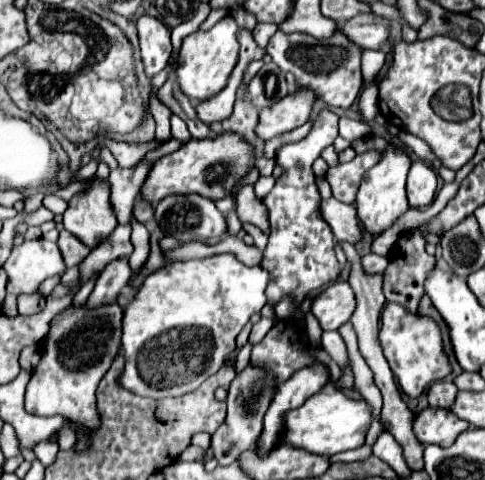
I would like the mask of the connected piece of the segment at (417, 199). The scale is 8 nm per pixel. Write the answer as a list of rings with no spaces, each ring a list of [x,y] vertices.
[[[413,160],[407,174],[407,198],[411,208],[423,208],[433,202],[437,190],[437,174],[423,160]]]

